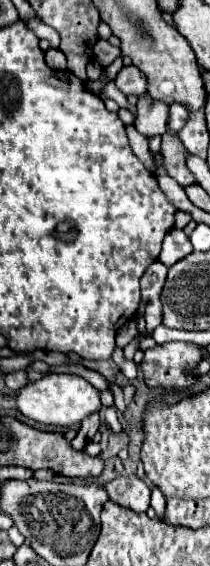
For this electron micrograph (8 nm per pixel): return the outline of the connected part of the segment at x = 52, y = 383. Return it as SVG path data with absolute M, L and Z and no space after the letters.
M44 375L40 381L28 383L16 391L16 407L24 417L34 421L70 427L78 425L90 413L100 411L100 393L88 381L76 375Z

